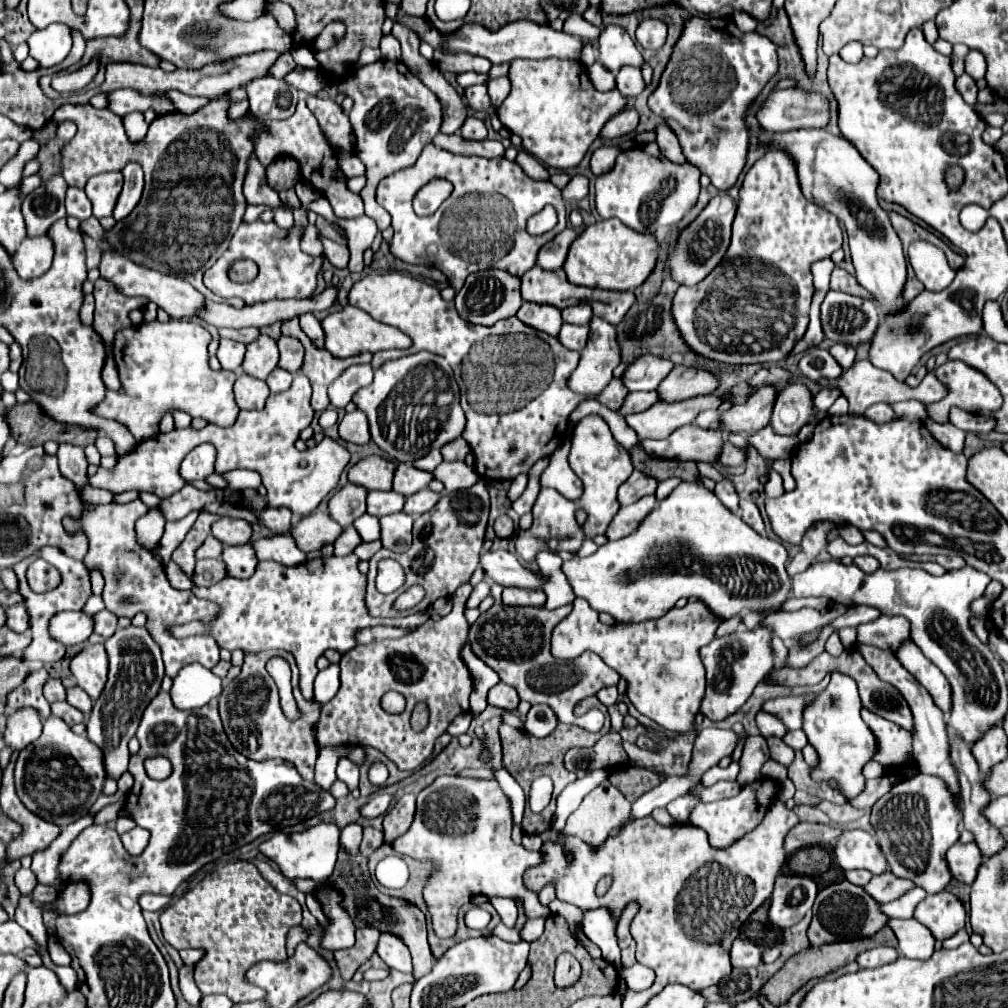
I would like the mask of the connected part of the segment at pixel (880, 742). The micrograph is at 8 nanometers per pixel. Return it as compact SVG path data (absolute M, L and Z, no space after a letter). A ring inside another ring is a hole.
M861 710L861 717L876 737L876 753L872 761L884 767L899 767L906 763L914 763L912 755L911 733L902 727L868 711Z

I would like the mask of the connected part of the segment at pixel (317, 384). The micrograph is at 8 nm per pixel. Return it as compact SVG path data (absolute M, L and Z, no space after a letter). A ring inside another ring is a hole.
M290 319L286 323L282 323L282 333L284 335L292 335L296 339L300 339L306 347L306 357L304 357L304 365L302 365L302 373L310 379L312 383L312 407L314 411L324 411L330 405L328 399L328 385L338 379L342 375L342 371L346 371L350 365L358 365L358 363L370 363L372 361L372 353L362 353L356 357L348 357L348 359L338 359L332 357L328 351L320 351L316 349L310 339L304 335L304 331L298 325L298 319Z

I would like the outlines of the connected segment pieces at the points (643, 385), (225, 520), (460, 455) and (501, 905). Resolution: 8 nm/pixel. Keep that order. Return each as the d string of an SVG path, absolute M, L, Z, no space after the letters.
M642 355L628 365L622 381L630 391L654 391L660 381L672 371L672 367L674 363L668 359L660 359L656 355Z
M220 517L212 525L212 535L220 539L226 545L244 545L250 541L250 523L244 519L230 519L230 517Z
M460 437L460 439L450 441L448 445L442 447L442 457L444 457L446 461L464 461L466 455L468 455L468 451L470 451L468 443Z
M494 897L494 899L490 899L490 903L496 905L496 911L500 913L502 923L506 923L506 925L514 925L514 923L516 923L518 909L516 909L516 903L514 903L512 899L500 899L500 897Z

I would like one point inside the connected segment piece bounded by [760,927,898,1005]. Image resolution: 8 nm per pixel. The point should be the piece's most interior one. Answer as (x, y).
(811, 963)

